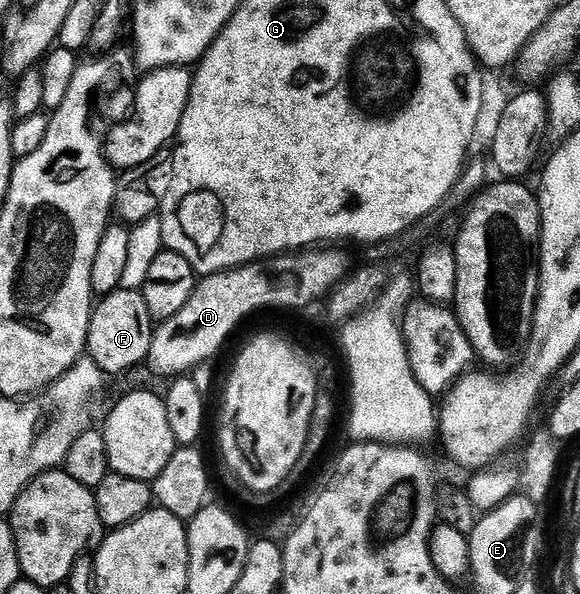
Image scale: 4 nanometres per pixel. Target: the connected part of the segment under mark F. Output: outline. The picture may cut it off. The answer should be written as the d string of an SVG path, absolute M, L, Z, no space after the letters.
M121 289L110 293L92 308L87 358L93 359L105 376L120 375L147 360L153 330L154 321L150 317L150 309L146 309L146 301L139 290Z

